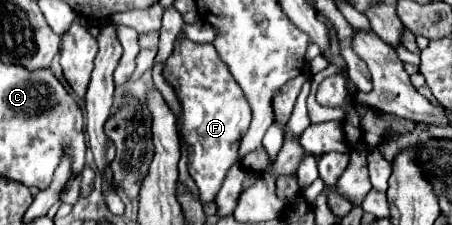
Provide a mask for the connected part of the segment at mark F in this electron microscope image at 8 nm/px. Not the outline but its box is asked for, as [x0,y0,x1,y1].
[162,37,252,203]

